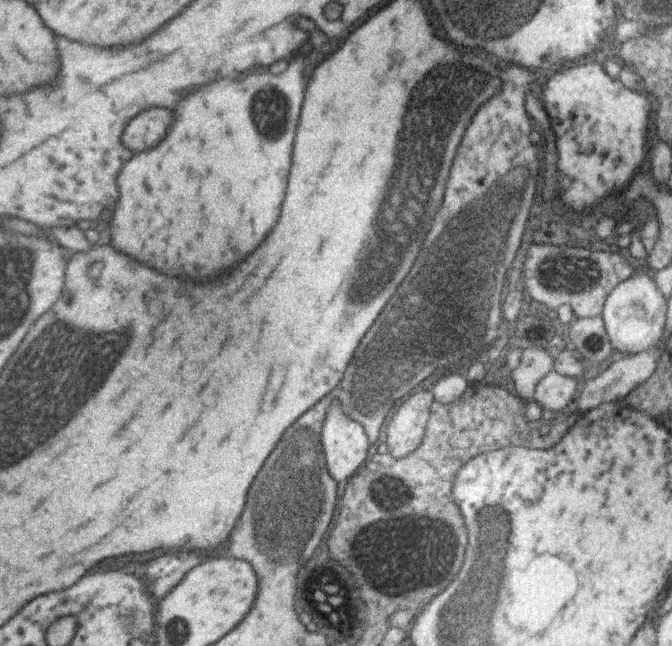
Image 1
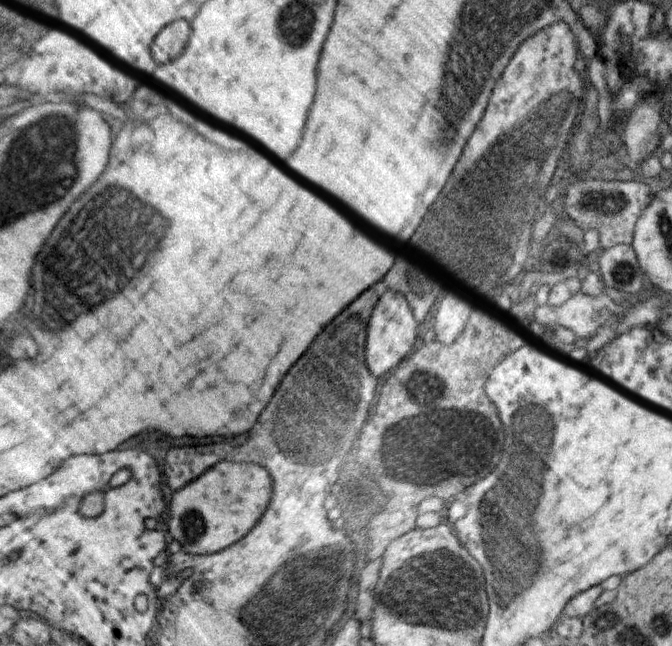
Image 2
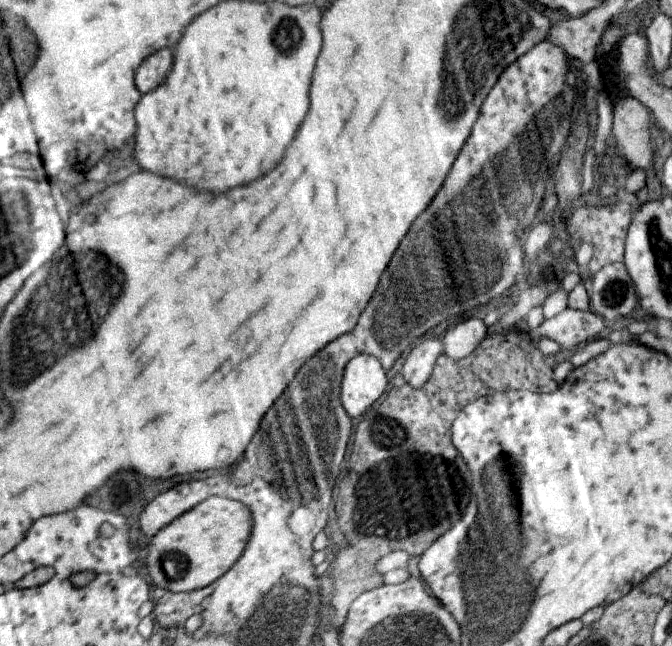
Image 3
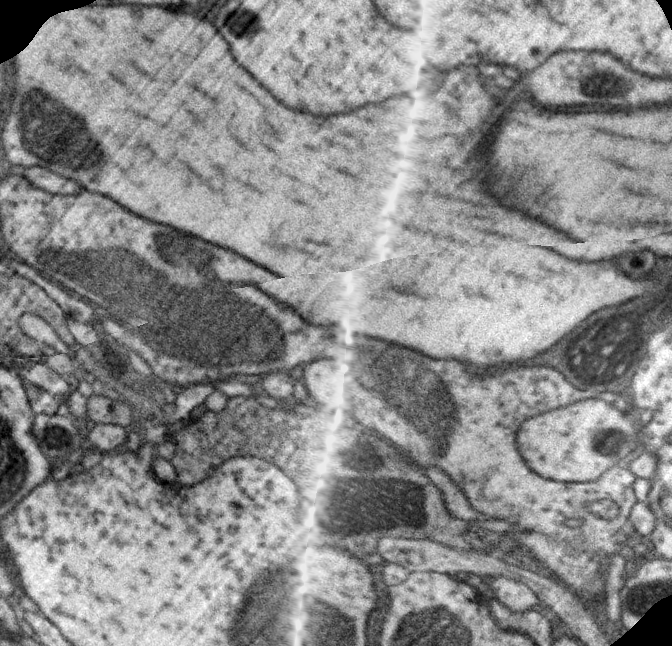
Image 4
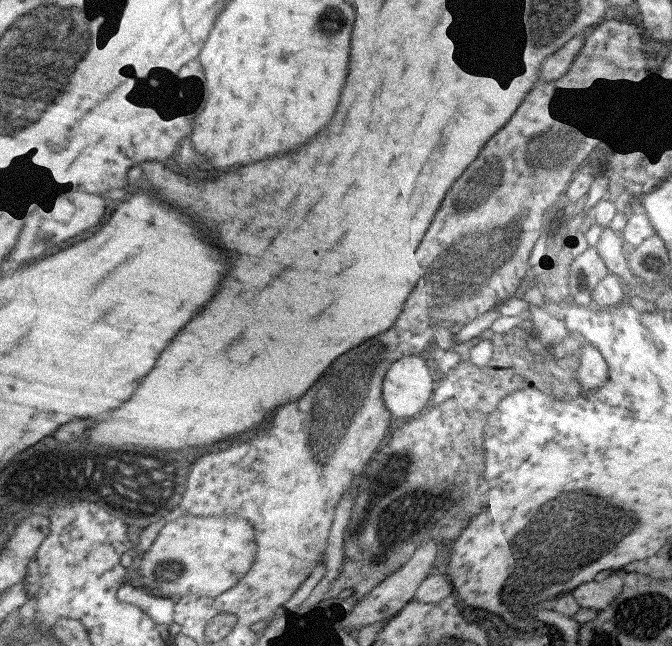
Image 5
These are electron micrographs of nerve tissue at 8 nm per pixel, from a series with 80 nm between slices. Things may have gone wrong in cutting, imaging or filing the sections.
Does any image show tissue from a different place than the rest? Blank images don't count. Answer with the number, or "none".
none

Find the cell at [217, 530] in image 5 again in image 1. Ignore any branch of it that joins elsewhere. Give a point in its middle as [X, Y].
[209, 603]

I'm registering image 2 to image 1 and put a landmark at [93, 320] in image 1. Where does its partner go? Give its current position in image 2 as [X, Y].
[145, 194]

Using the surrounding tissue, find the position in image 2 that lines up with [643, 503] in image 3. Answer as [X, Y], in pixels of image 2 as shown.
[671, 463]

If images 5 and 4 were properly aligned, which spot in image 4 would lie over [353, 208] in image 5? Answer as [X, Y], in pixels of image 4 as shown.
[313, 176]

